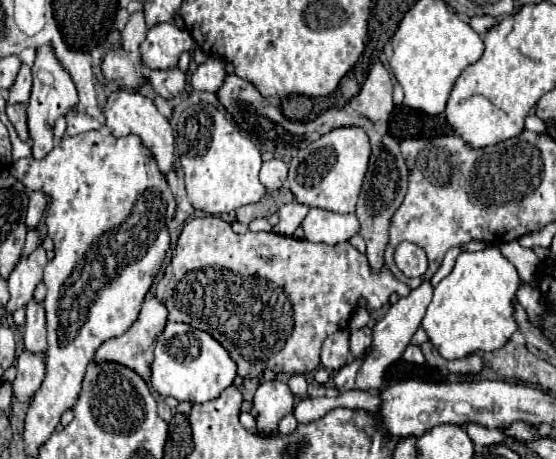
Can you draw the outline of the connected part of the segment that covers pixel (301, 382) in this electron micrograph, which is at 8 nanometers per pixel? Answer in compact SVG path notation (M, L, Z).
M293 375L287 383L289 383L291 391L293 391L297 397L303 397L303 395L307 393L307 381L305 381L303 375Z

